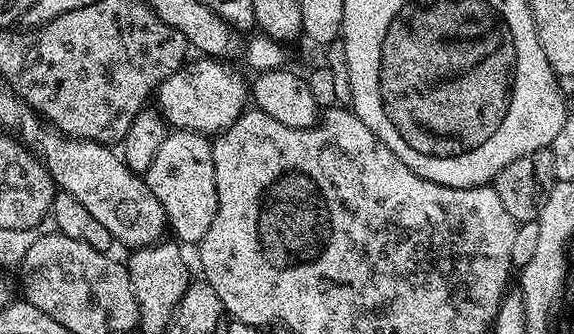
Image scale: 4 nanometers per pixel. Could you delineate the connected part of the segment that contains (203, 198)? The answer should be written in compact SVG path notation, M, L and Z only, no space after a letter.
M170 130L159 153L155 153L155 161L151 161L151 169L143 173L143 178L151 193L155 193L155 201L163 205L168 230L177 234L174 235L176 242L201 244L217 212L212 142L194 131Z

